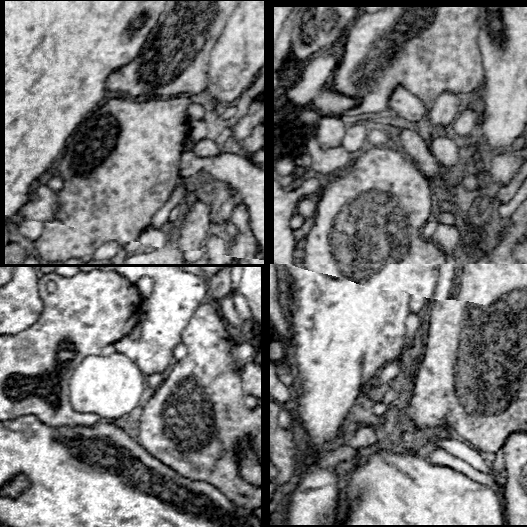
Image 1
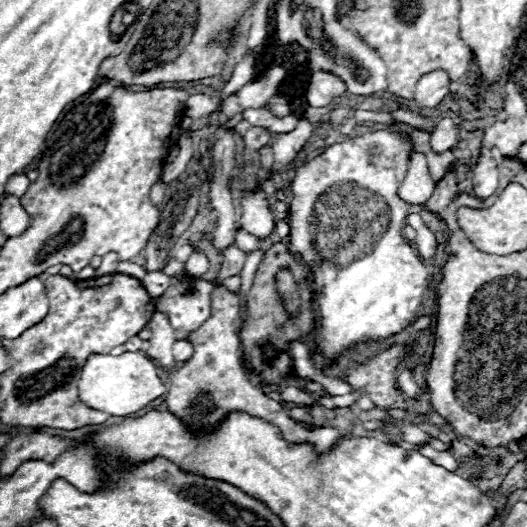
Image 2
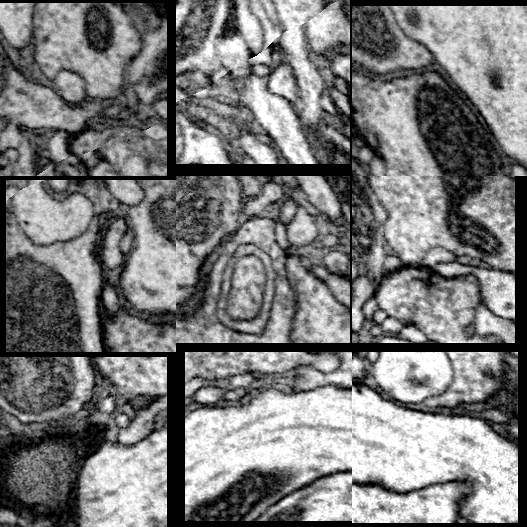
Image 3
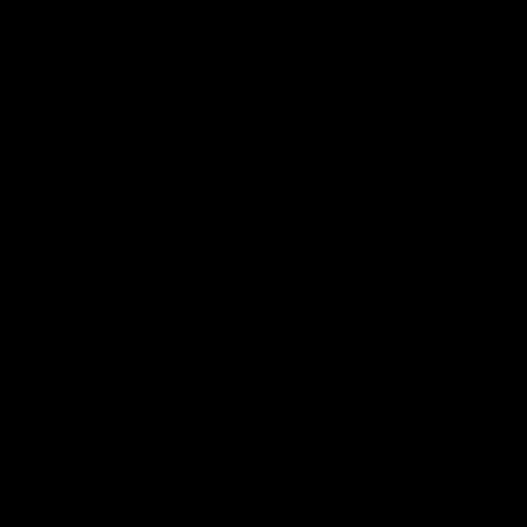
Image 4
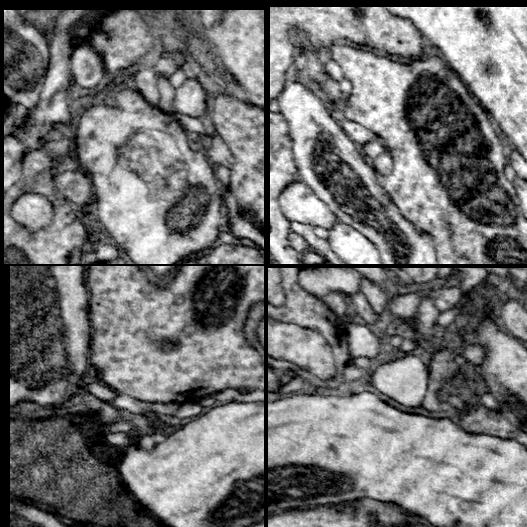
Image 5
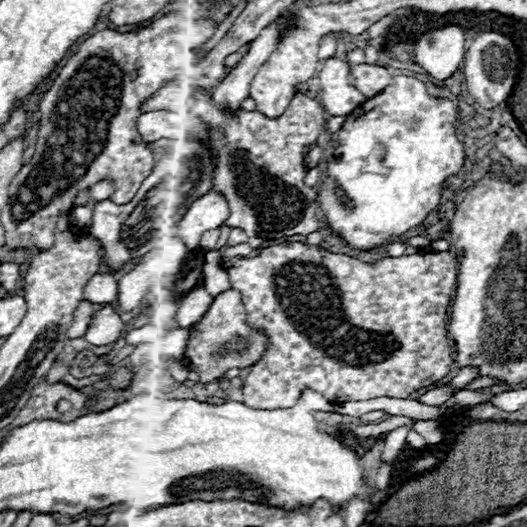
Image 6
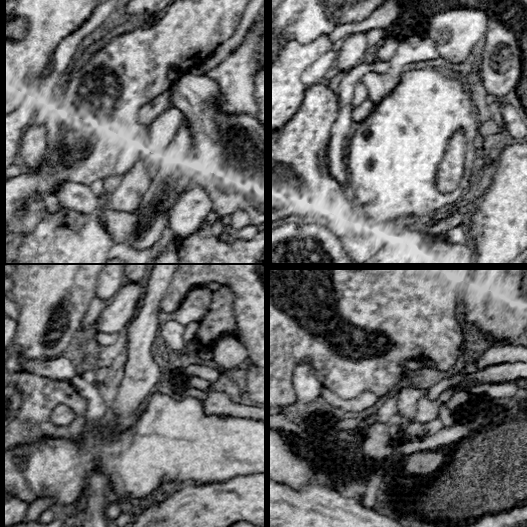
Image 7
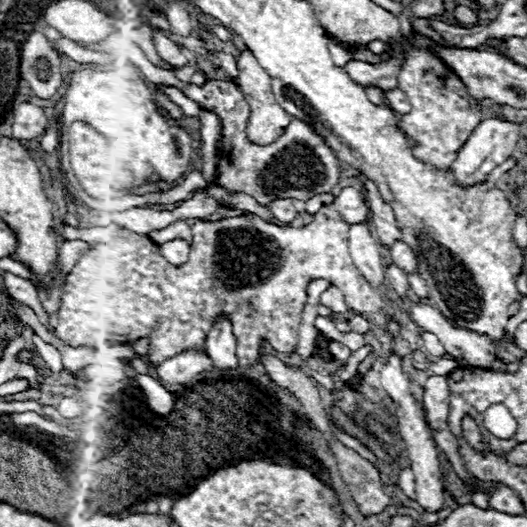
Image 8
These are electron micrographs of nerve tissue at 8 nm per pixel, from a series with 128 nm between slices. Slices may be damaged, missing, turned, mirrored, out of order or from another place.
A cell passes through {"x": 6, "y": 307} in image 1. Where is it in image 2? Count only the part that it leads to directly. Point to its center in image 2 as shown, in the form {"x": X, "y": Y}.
{"x": 16, "y": 310}

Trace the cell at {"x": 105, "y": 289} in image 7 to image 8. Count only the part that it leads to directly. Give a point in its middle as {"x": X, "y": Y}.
{"x": 401, "y": 254}

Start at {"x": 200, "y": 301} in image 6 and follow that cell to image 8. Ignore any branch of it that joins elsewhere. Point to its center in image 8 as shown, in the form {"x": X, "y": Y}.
{"x": 332, "y": 299}

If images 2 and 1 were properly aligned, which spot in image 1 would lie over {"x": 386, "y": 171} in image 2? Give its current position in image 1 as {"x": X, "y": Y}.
{"x": 406, "y": 180}

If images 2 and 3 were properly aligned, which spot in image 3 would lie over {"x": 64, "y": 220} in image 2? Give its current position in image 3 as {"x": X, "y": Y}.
{"x": 459, "y": 206}

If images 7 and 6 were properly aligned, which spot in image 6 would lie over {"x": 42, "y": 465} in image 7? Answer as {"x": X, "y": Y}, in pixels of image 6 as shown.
{"x": 43, "y": 459}

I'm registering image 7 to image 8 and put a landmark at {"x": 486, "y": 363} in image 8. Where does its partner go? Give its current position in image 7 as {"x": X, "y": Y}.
{"x": 41, "y": 370}

